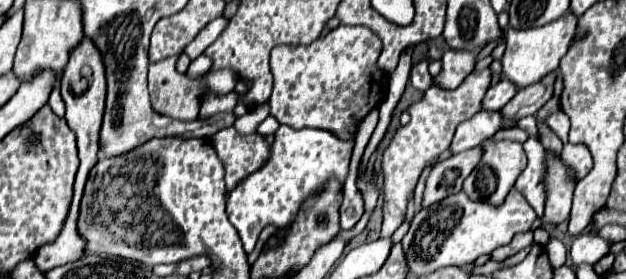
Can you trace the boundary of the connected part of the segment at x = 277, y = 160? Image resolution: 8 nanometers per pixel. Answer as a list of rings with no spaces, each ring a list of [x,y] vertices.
[[[280,126],[274,134],[276,140],[272,144],[270,160],[264,168],[248,176],[240,186],[228,192],[226,212],[234,228],[238,230],[244,252],[250,256],[256,248],[258,236],[264,228],[276,226],[286,228],[298,214],[300,204],[310,196],[322,190],[324,182],[330,178],[338,178],[340,182],[348,176],[348,164],[354,148],[354,140],[338,140],[330,132],[304,128],[294,130],[290,126]]]

